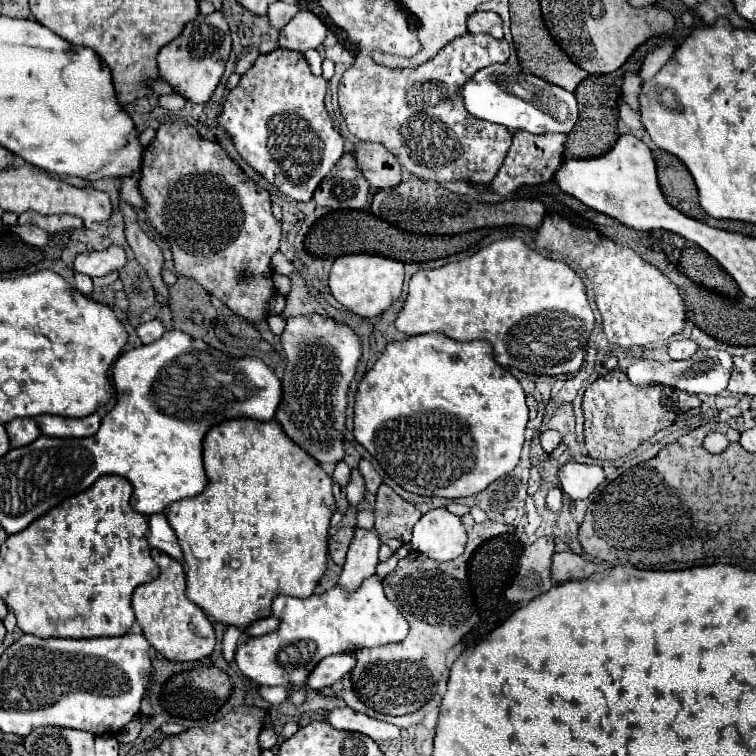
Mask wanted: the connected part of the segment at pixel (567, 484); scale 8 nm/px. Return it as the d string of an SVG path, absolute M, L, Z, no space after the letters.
M568 461L558 469L558 485L572 499L586 499L604 481L604 471L598 465Z

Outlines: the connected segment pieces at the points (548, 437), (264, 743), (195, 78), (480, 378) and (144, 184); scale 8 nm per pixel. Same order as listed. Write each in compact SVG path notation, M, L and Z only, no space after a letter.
M548 429L548 431L544 431L544 433L540 435L540 445L542 445L542 449L544 449L546 453L552 453L552 451L558 447L560 439L562 439L562 435L560 435L558 431Z
M272 727L270 729L262 729L258 741L260 741L262 749L272 749L276 745L276 741L278 741L278 733Z
M214 11L210 15L200 15L196 21L186 23L182 33L160 49L158 69L160 69L162 79L168 81L188 101L206 103L212 97L224 73L224 65L228 61L230 49L232 49L230 27L224 15L220 11Z
M426 333L418 337L406 337L402 341L388 343L384 353L378 357L378 361L372 365L372 369L362 377L356 395L354 395L354 439L366 447L366 451L376 457L380 467L406 491L426 497L448 497L448 499L460 499L470 497L480 491L484 491L492 481L500 479L502 475L508 475L520 459L520 451L524 445L524 429L528 423L528 407L526 407L526 395L522 385L516 377L512 377L510 371L500 367L494 361L494 347L486 341L470 341L460 343L444 333Z
M166 121L158 127L156 137L144 149L140 173L138 185L146 199L146 215L156 231L168 239L176 273L198 281L210 295L252 323L268 317L268 305L276 293L272 283L272 255L280 251L282 241L282 221L272 215L268 191L256 187L216 139L204 139L186 121Z

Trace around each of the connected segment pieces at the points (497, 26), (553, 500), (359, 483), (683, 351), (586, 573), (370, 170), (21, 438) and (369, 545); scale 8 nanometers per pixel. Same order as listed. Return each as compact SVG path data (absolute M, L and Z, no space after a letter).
M476 11L468 17L470 33L488 33L492 37L502 39L502 19L492 11Z
M558 487L550 489L548 491L548 497L546 497L546 503L548 503L548 507L552 511L560 511L560 507L562 507L562 491Z
M354 467L352 469L352 477L350 477L350 483L346 487L346 493L348 493L348 501L350 505L358 505L358 501L364 499L364 493L366 493L366 487L364 487L364 479L360 475L360 471Z
M684 339L684 341L674 341L668 345L668 355L670 359L678 361L678 359L690 359L694 353L698 351L698 345L692 339Z
M562 551L554 553L552 559L552 579L554 583L564 583L572 579L586 579L596 571L596 563L572 553L572 551Z
M358 141L352 153L356 157L362 175L372 187L384 189L394 187L402 181L402 167L398 165L396 157L380 143Z
M14 419L6 423L6 431L8 431L12 447L24 447L42 435L34 419Z
M354 529L354 539L346 555L344 571L340 575L340 585L348 591L354 591L366 577L374 575L378 565L380 539L376 529Z

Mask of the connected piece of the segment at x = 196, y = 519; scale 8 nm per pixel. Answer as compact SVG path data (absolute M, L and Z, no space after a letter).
M238 417L238 419L228 419L224 423L218 423L204 437L204 469L206 469L206 477L208 477L208 485L204 487L204 491L196 497L176 501L176 503L172 503L170 507L164 509L164 515L170 523L170 527L176 531L178 543L184 551L186 587L188 587L186 595L188 595L188 599L194 601L212 619L244 629L252 621L258 621L258 619L264 619L264 617L270 615L272 599L276 595L280 595L280 593L282 595L292 595L292 597L312 595L318 579L326 571L326 535L328 535L332 511L336 509L336 503L334 503L334 497L332 497L332 477L322 469L322 465L314 463L314 459L310 459L310 455L306 455L306 451L302 451L302 447L294 445L294 441L290 437L286 437L286 433L282 431L280 423L276 423L276 421L254 421L254 419Z

